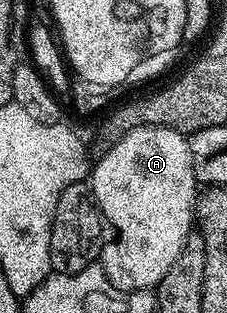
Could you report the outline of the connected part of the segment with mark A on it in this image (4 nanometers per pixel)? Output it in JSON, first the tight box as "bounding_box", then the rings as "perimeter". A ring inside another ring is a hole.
{"bounding_box":[91,127,199,291],"perimeter":[[[136,127],[131,129],[122,137],[119,142],[113,144],[108,151],[100,156],[101,160],[94,162],[91,167],[91,186],[93,195],[97,198],[97,205],[101,208],[101,214],[111,226],[117,230],[117,240],[114,243],[106,242],[99,252],[100,266],[105,268],[105,275],[109,279],[111,285],[115,285],[121,291],[147,291],[156,288],[157,284],[163,281],[167,269],[171,269],[171,265],[175,265],[175,261],[180,255],[185,254],[189,239],[189,230],[195,227],[195,204],[199,194],[199,184],[195,177],[195,169],[191,161],[191,149],[189,148],[189,140],[182,132],[175,129],[167,129],[166,127]]]}

